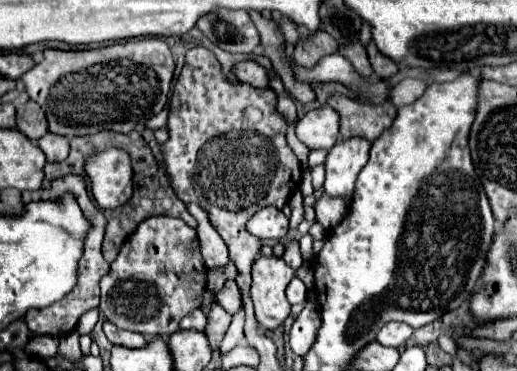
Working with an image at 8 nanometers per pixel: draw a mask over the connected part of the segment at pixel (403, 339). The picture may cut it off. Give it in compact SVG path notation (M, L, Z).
M390 321L386 323L378 335L376 335L376 341L386 345L386 347L404 347L410 337L412 337L412 327L406 325L406 323L398 323L398 321Z

